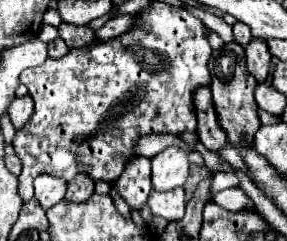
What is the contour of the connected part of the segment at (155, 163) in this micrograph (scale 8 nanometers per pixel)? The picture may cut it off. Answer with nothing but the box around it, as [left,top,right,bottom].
[152,148,188,192]

